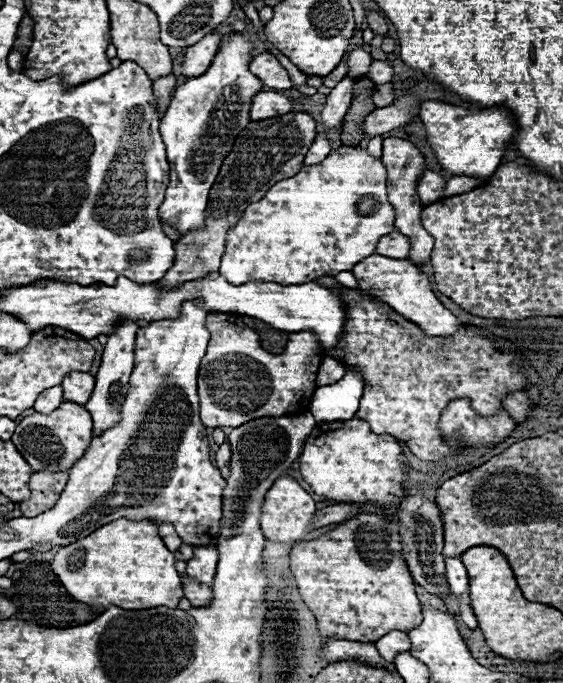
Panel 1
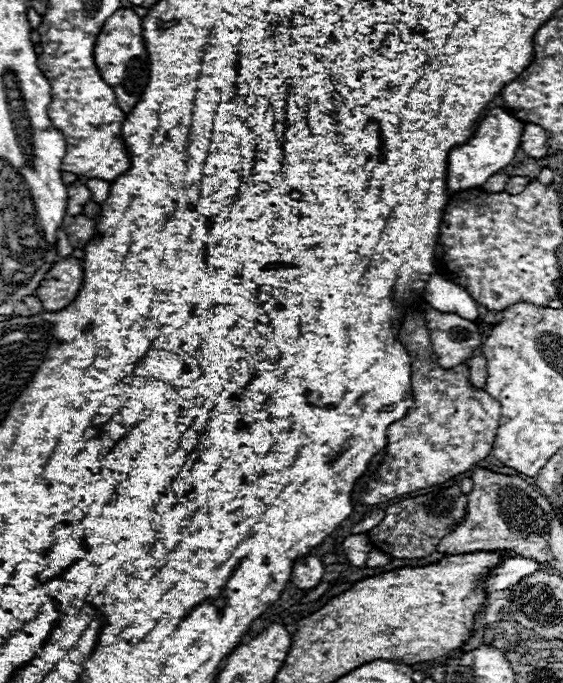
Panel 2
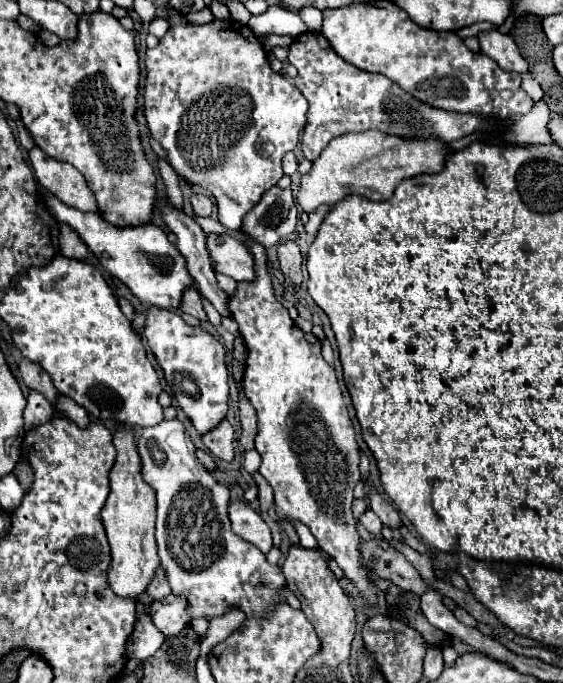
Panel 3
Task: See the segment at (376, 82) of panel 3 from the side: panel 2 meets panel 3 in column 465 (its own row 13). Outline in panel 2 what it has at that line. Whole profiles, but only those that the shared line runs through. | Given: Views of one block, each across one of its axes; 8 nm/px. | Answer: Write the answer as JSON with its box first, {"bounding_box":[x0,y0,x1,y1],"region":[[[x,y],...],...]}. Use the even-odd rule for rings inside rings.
{"bounding_box":[94,8,150,114],"region":[[[118,8],[118,12],[114,12],[106,20],[96,40],[94,62],[98,72],[102,72],[106,84],[112,84],[118,106],[122,108],[124,114],[128,114],[140,100],[148,84],[148,72],[150,72],[150,58],[142,38],[142,18],[132,8]]]}

